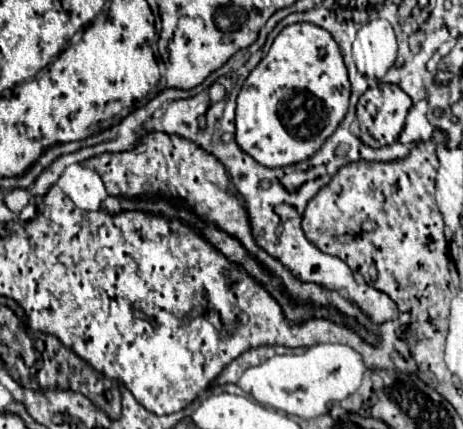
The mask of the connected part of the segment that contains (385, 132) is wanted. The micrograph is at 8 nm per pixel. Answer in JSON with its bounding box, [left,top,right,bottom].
[357,84,411,148]

